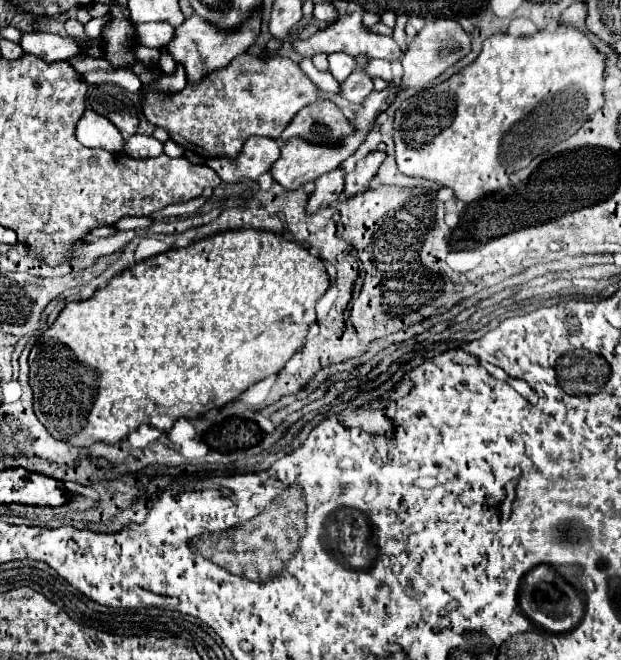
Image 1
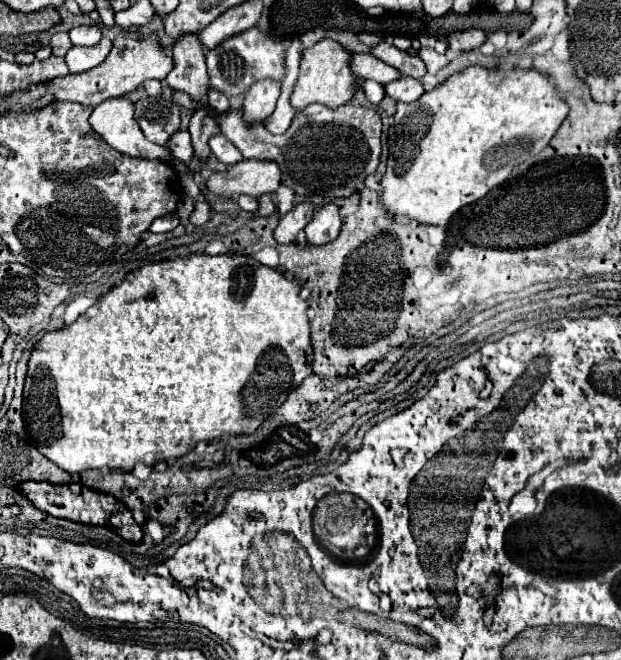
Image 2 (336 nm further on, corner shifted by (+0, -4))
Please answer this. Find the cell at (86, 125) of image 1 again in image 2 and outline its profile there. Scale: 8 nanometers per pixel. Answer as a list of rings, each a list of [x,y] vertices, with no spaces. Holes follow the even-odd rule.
[[[120,96],[120,98],[108,98],[104,100],[102,104],[98,104],[90,116],[90,124],[92,128],[118,152],[126,154],[126,156],[134,156],[134,158],[148,158],[148,160],[162,160],[162,162],[172,162],[174,164],[174,170],[178,176],[184,176],[186,174],[186,164],[184,162],[174,162],[172,160],[172,154],[166,146],[158,146],[150,140],[146,140],[146,136],[142,134],[136,118],[134,118],[134,102],[130,102],[128,98]]]

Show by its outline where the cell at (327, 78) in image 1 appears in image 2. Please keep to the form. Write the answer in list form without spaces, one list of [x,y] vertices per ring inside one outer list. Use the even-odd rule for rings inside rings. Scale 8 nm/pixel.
[[[366,80],[366,82],[362,84],[362,90],[364,90],[364,94],[368,96],[368,100],[370,100],[374,106],[378,106],[378,104],[382,102],[382,98],[386,96],[384,86],[378,84],[378,82],[370,82],[370,80]]]

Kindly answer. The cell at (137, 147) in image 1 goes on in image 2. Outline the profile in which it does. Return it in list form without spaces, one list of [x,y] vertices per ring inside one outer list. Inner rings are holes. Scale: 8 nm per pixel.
[[[186,130],[174,134],[174,138],[170,138],[170,142],[166,146],[172,150],[172,154],[174,154],[176,160],[182,160],[182,162],[188,164],[194,158],[192,140],[190,140],[190,134]]]

